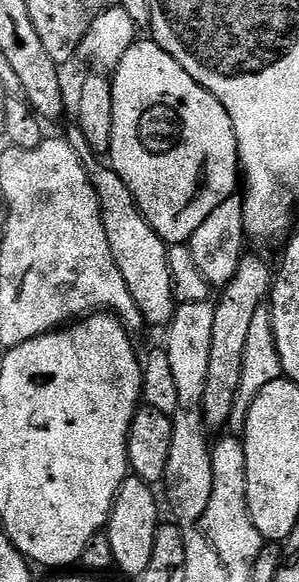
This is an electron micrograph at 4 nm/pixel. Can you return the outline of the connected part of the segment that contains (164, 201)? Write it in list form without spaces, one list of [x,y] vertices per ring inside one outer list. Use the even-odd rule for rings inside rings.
[[[151,38],[137,39],[136,43],[130,46],[130,50],[126,50],[126,55],[123,56],[122,62],[118,62],[110,79],[114,94],[114,134],[107,155],[110,157],[112,168],[120,175],[122,182],[126,182],[126,186],[130,186],[146,222],[164,239],[164,243],[169,246],[183,245],[194,234],[194,230],[198,230],[198,226],[202,226],[202,222],[206,222],[208,215],[217,206],[222,206],[222,202],[226,202],[226,198],[237,195],[238,181],[241,179],[242,173],[238,142],[234,134],[234,126],[230,122],[230,114],[226,114],[222,102],[218,102],[218,98],[214,98],[214,94],[210,94],[201,84],[194,82],[194,78],[190,78],[190,74],[186,74],[186,70],[182,70],[182,66],[178,66],[178,62],[174,62],[174,58],[170,54],[166,54],[166,50],[162,50],[162,46]]]

